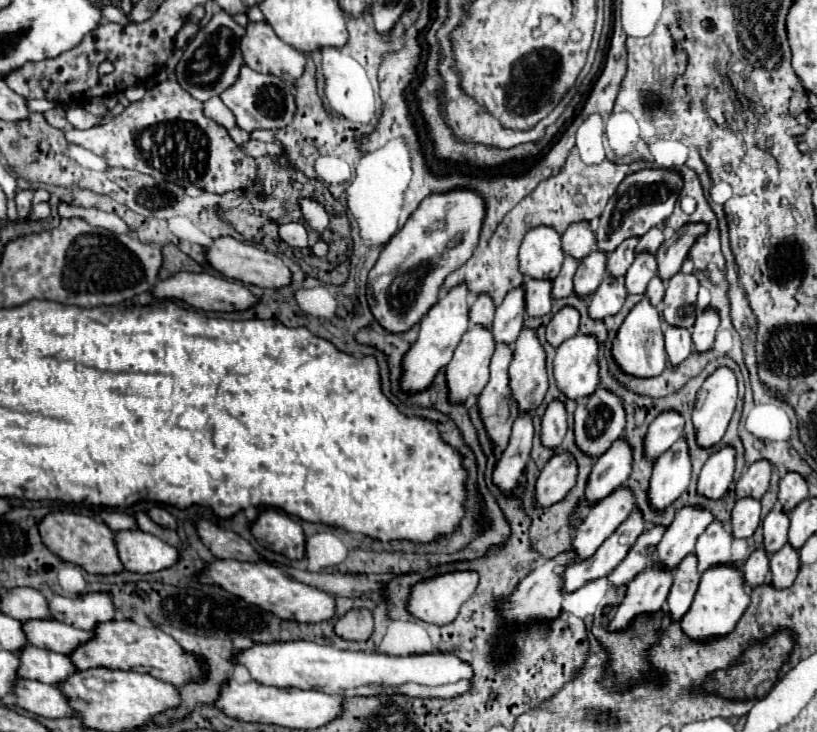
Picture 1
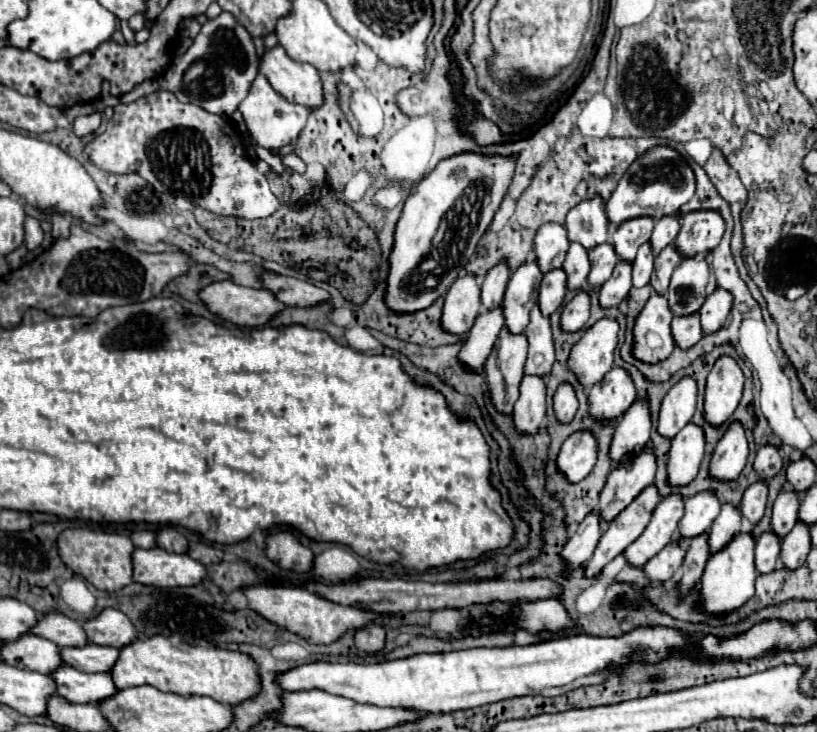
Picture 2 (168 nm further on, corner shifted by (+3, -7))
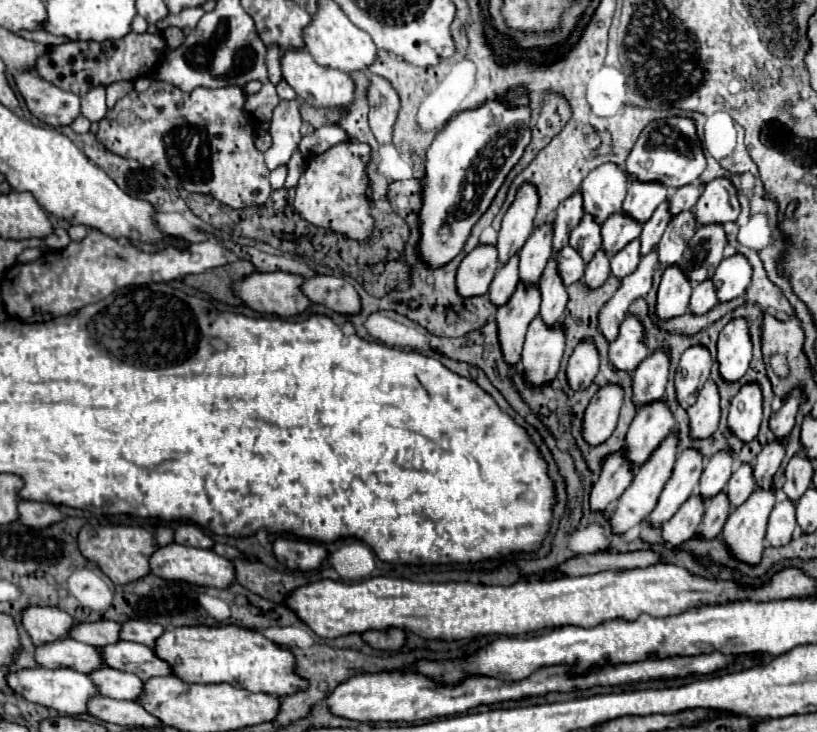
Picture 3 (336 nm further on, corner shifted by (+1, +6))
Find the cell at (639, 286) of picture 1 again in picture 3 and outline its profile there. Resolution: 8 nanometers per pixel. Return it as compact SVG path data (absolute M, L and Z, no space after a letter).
M662 202L656 208L656 212L652 214L652 218L642 228L642 234L640 234L640 242L642 242L640 256L646 256L646 254L650 254L656 248L656 244L662 238L662 234L664 234L664 230L666 230L666 226L668 226L670 220L672 220L672 216L668 214L666 202Z

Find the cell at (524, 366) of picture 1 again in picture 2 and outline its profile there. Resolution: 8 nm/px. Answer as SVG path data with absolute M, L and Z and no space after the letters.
M538 305L530 313L530 323L524 335L528 337L528 345L530 345L524 373L546 377L554 363L554 339L552 339L550 317L544 317Z

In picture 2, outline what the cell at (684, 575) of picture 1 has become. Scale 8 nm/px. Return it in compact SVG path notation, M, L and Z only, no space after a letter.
M702 533L700 537L692 537L692 539L688 541L688 553L686 553L684 565L682 565L680 589L682 589L684 593L690 591L690 589L700 581L708 557L710 557L708 533Z

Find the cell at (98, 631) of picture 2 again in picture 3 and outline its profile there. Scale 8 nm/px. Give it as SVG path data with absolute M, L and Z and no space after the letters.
M128 618L126 622L120 624L120 640L146 644L150 648L154 646L154 640L162 632L164 632L164 628L160 624L152 624L152 622L144 622L144 620L136 620L136 618Z

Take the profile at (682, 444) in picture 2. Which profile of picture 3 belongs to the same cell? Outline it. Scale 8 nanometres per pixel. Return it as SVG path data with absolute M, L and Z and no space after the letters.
M712 380L704 384L704 388L698 394L698 400L686 410L690 418L690 436L692 438L710 438L720 420L720 400L718 400L718 388Z

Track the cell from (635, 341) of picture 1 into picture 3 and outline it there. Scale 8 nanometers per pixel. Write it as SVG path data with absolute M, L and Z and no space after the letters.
M670 266L662 274L662 282L658 286L656 296L656 316L660 320L670 320L686 314L688 302L690 302L692 284L682 276L682 270L678 266Z

